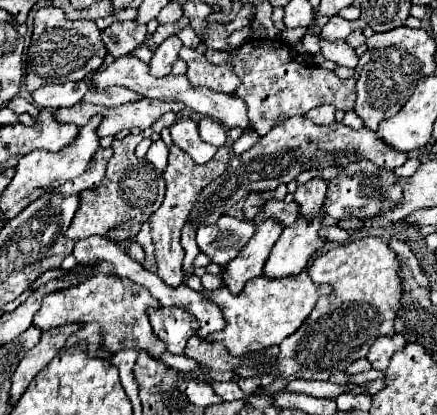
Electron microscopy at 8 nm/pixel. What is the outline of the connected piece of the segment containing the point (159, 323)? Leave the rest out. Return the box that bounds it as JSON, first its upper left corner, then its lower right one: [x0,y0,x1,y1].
[148,307,198,355]

